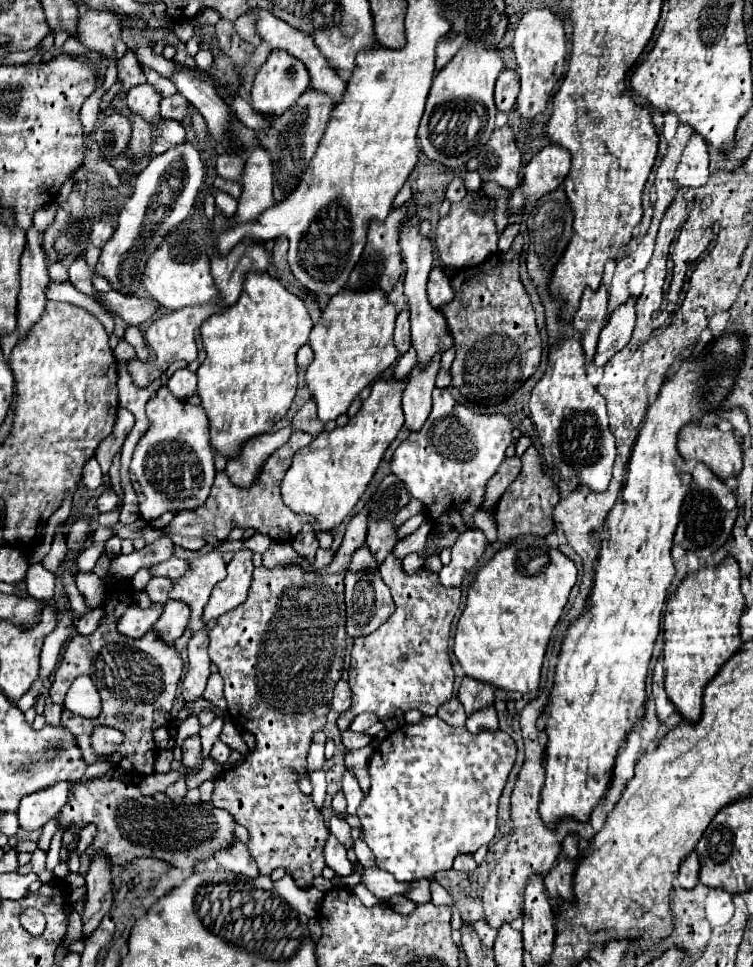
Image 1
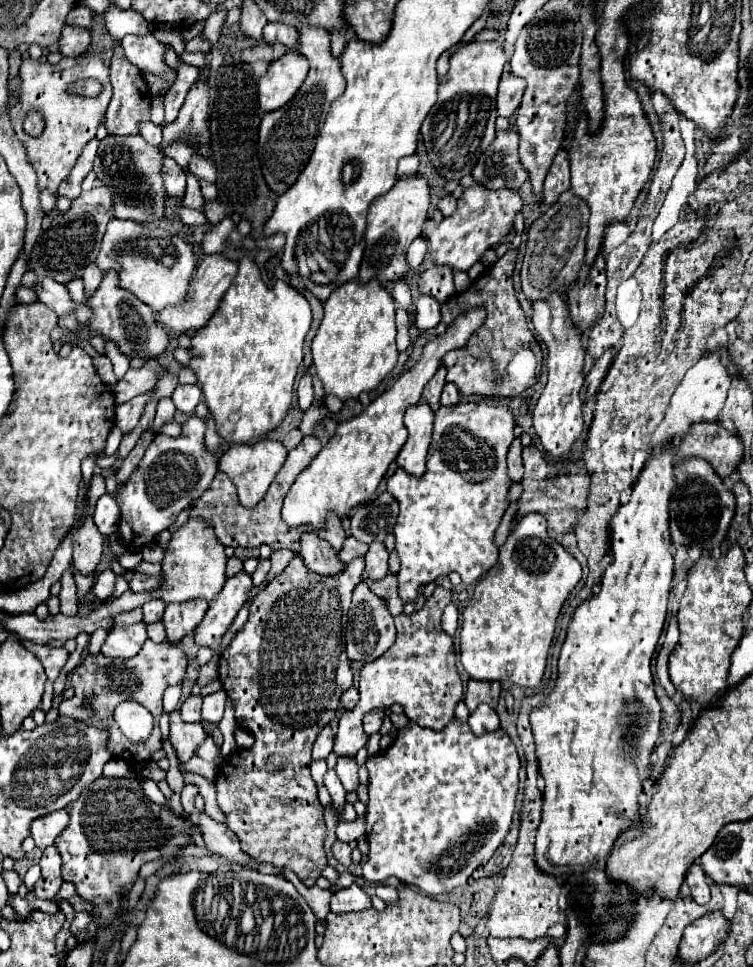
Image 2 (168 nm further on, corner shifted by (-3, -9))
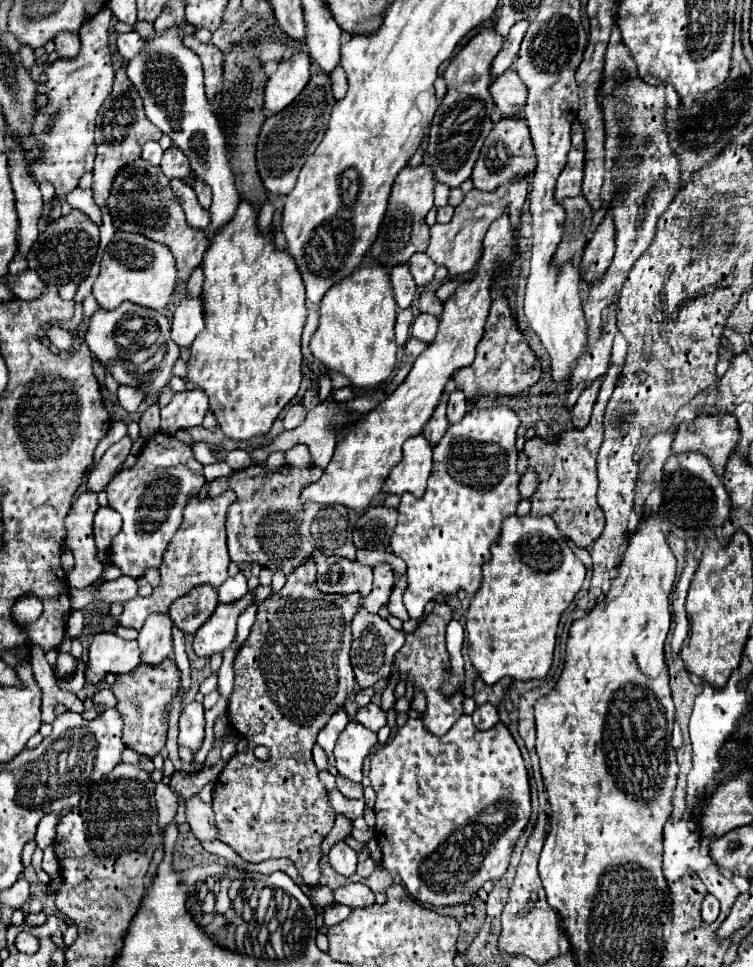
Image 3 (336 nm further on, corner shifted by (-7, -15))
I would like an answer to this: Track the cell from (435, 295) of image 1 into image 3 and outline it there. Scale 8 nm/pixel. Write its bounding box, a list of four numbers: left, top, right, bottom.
[412,314,438,344]

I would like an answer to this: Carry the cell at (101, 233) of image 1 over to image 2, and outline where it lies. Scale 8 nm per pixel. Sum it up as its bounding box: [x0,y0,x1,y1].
[96,220,196,310]

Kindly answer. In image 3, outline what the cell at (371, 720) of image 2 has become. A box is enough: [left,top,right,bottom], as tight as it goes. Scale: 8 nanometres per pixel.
[354,704,386,732]

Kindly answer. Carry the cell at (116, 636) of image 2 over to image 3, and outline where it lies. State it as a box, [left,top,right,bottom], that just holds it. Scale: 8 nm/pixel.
[84,632,140,686]

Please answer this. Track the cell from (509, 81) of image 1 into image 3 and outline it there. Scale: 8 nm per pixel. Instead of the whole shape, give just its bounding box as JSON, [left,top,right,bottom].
[490,70,528,116]

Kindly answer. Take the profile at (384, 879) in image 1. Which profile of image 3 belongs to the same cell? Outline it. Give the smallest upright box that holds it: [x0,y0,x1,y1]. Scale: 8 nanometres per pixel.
[324,904,350,926]

